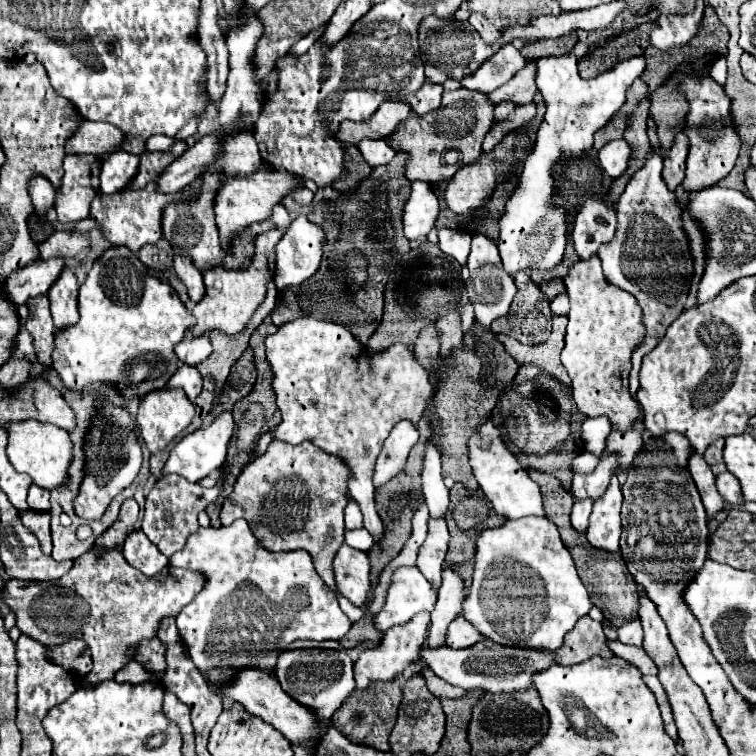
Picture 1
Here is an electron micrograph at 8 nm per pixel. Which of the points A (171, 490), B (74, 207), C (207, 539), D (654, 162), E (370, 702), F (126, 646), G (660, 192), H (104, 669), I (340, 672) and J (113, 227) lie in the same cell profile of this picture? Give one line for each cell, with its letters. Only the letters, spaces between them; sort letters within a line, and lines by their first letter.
A
B
C
D G
E
F H
I
J

